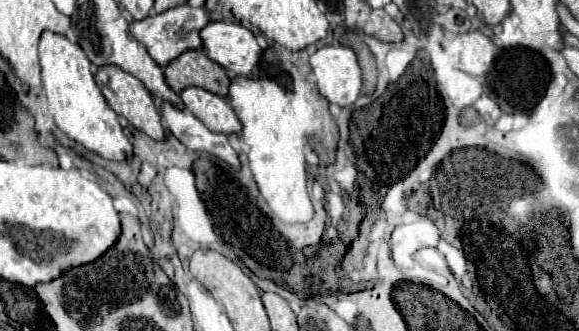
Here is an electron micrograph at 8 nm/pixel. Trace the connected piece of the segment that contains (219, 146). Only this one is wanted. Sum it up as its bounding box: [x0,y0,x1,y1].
[160,102,240,170]

